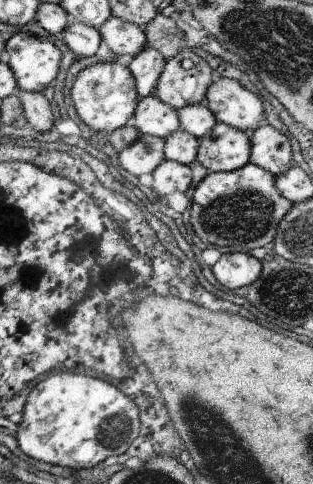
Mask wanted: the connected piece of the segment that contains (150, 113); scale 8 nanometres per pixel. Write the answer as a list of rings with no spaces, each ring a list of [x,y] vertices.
[[[156,95],[139,99],[133,118],[127,124],[133,124],[142,134],[161,139],[181,129],[177,109],[164,104]]]

